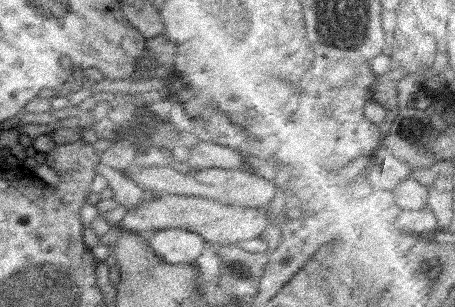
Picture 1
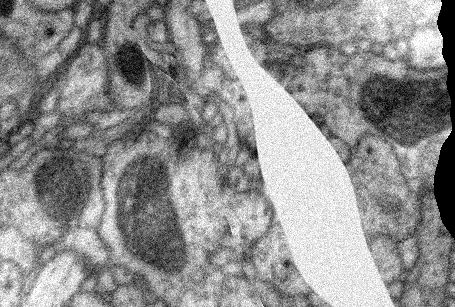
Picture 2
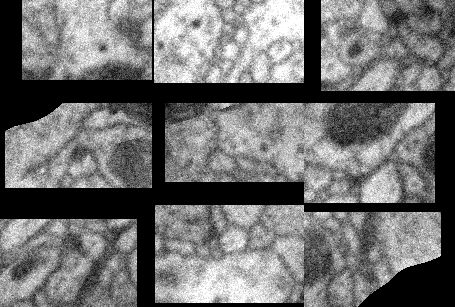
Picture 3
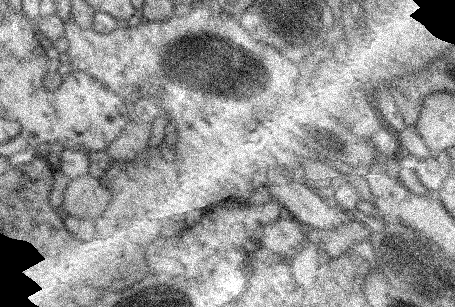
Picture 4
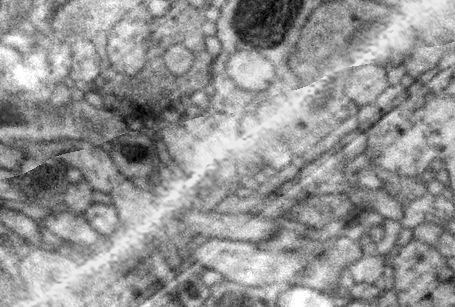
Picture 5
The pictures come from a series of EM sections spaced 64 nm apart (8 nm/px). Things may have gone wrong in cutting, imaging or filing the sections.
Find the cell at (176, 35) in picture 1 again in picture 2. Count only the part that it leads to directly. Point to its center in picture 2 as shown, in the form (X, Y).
(381, 259)

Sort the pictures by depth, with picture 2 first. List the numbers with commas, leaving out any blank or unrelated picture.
2, 4, 3, 5, 1

